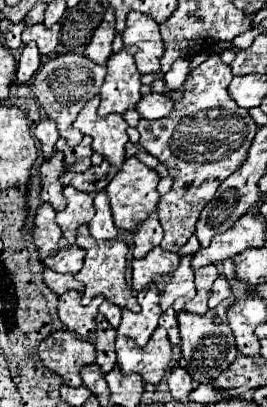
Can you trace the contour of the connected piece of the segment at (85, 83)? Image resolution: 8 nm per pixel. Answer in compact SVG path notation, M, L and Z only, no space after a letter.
M66 53L60 55L56 59L50 59L46 65L40 67L38 75L32 81L32 93L38 99L38 103L42 105L42 109L46 111L48 119L56 121L60 137L66 139L66 143L74 145L82 141L82 133L78 129L72 127L76 115L80 113L80 109L84 107L84 103L98 95L102 83L106 77L106 67L98 65L90 59L86 59L84 55L74 55L74 53Z

